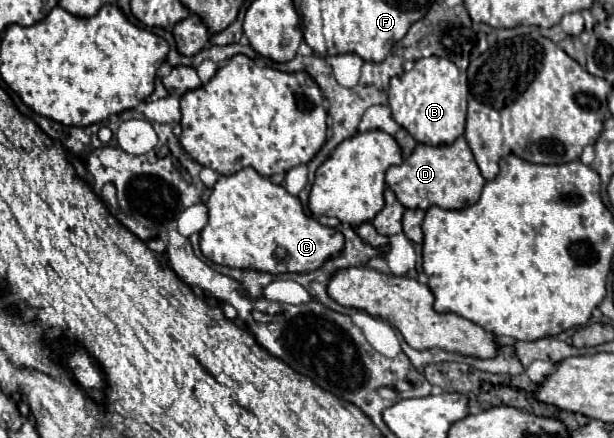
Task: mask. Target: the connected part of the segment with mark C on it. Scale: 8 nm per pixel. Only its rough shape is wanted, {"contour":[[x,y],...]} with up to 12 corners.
{"contour":[[253,167],[219,177],[201,251],[309,273],[345,247]]}

